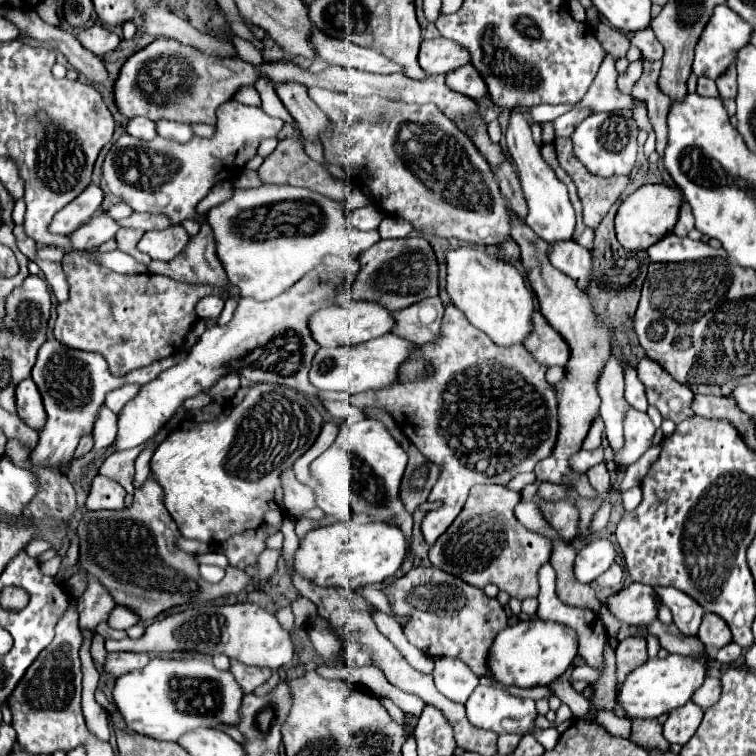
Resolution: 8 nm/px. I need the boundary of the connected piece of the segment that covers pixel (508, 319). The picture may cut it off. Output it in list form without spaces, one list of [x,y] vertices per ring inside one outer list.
[[[458,246],[446,252],[446,292],[466,318],[484,330],[498,346],[522,344],[530,332],[534,312],[534,294],[526,286],[518,268],[496,254],[488,254],[482,246]]]

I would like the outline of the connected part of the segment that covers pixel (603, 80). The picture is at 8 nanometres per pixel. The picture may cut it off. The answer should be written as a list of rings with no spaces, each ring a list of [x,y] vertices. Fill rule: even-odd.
[[[606,54],[606,58],[600,64],[598,76],[594,78],[586,98],[580,102],[580,106],[588,104],[594,106],[594,112],[606,112],[606,110],[620,110],[620,106],[624,108],[634,108],[634,104],[638,102],[638,98],[634,98],[632,94],[624,94],[618,90],[616,86],[616,78],[618,72],[614,68],[614,58],[612,54]],[[624,100],[624,104],[620,102]]]

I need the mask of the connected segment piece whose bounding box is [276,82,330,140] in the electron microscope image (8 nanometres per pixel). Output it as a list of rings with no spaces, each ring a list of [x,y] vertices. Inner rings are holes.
[[[276,84],[276,94],[292,114],[304,140],[320,140],[322,130],[328,130],[330,120],[326,114],[310,100],[306,86],[302,84]]]

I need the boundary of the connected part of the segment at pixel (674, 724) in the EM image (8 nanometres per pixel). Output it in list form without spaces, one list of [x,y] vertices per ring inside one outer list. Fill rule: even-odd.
[[[692,700],[686,706],[672,710],[668,714],[668,720],[664,722],[666,740],[670,740],[672,744],[686,744],[694,736],[694,730],[700,726],[702,716],[704,710],[696,706]]]

